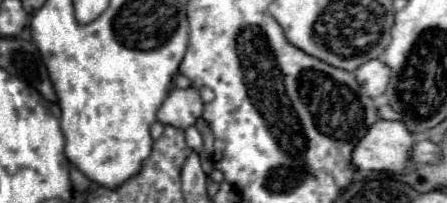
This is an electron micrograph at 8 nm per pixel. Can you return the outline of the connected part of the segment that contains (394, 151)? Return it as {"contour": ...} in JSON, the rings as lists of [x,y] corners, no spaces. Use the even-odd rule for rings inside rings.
{"contour":[[[379,120],[353,150],[353,164],[361,170],[401,172],[409,164],[415,134],[405,130],[403,122]]]}

